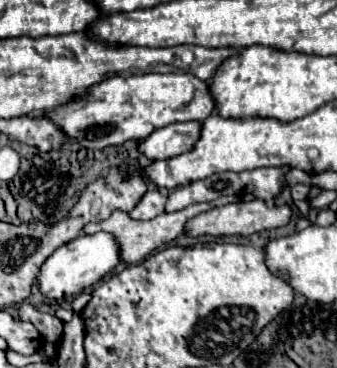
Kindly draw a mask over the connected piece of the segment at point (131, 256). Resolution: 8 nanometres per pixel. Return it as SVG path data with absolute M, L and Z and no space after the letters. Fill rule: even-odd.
M227 195L227 197L219 197L219 199L211 201L211 203L197 203L197 205L189 205L185 209L181 209L181 211L175 211L175 213L163 213L163 215L151 219L151 221L137 221L137 219L131 219L129 213L125 213L125 211L115 211L111 217L107 217L101 223L89 223L89 225L85 225L83 233L91 235L91 233L97 233L97 231L111 231L117 237L117 243L119 243L119 249L121 249L121 259L125 263L129 263L129 265L131 263L141 263L155 249L159 249L165 243L171 243L171 241L183 237L185 235L185 223L191 217L195 217L199 213L205 213L209 209L213 209L213 207L221 207L221 205L235 203L235 201L237 201L235 195Z

